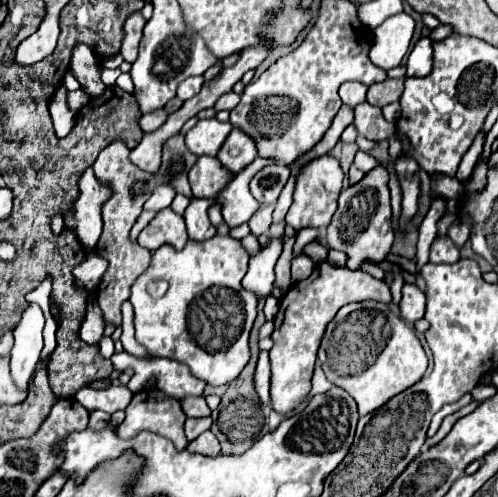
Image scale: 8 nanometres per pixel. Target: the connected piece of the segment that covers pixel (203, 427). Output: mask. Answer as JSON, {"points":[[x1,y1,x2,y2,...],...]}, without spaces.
{"points":[[211,417,205,419,187,419,185,421,185,435,189,441,197,439,203,431,207,431,211,427]]}

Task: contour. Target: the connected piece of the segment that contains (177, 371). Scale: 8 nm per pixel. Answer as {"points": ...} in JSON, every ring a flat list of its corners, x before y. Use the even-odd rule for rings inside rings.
{"points":[[125,351,115,353,111,361,113,361,115,371,124,371,127,368,134,370,134,375,127,384,133,394,142,390,151,375,157,377,157,387,175,399,185,399,189,395,203,395,203,389,207,385,205,381,193,377,187,365,179,361,157,359,157,357,149,360,139,359,127,355]]}

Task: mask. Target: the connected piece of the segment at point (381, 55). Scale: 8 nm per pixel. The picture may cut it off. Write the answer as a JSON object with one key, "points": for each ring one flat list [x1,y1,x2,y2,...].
{"points":[[391,15,373,29,373,45,369,51,371,63,381,69,393,69,401,63,414,34,415,21,405,15]]}

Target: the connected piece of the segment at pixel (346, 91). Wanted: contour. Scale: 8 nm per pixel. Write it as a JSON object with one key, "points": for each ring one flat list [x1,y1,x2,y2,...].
{"points":[[347,81,339,87,339,97,343,99,343,103,347,103,351,107,363,103,365,93,367,93,367,87,363,83,357,83,357,81]]}

